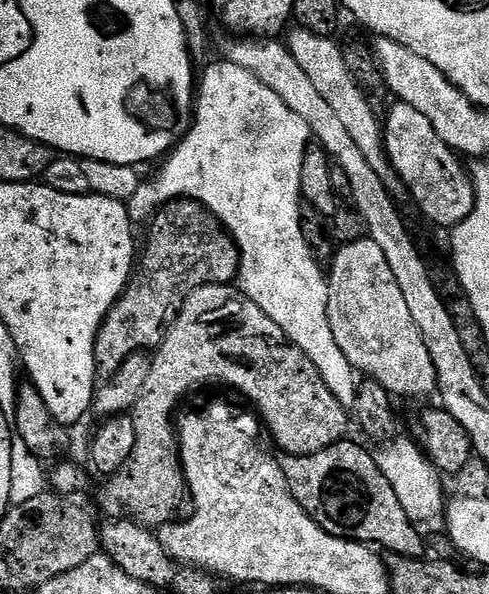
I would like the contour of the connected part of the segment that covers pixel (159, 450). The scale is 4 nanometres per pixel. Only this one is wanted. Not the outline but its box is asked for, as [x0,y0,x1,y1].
[113,283,349,529]

